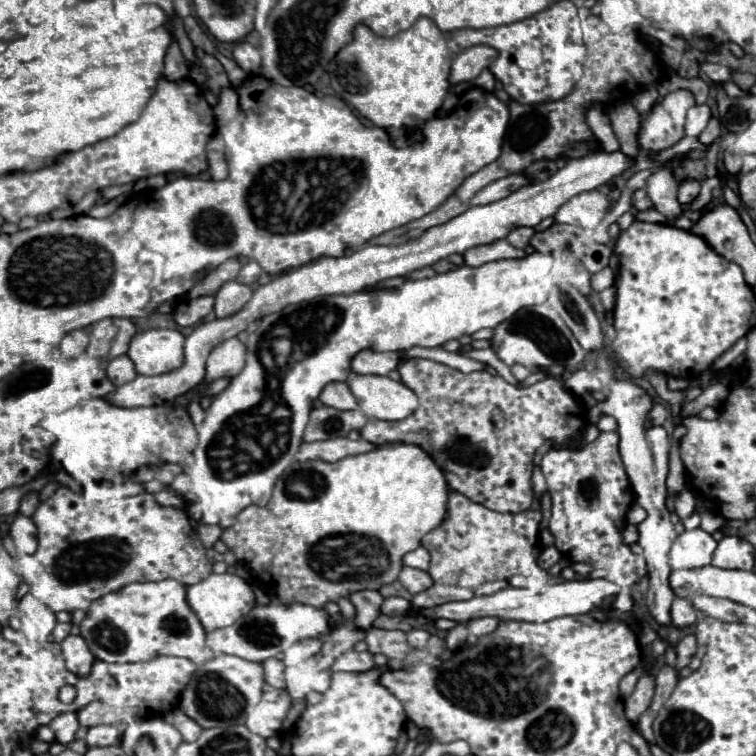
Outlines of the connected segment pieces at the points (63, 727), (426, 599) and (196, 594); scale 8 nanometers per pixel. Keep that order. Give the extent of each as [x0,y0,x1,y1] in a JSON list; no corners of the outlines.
[[49,713,79,743],[411,585,473,611],[187,573,257,633]]

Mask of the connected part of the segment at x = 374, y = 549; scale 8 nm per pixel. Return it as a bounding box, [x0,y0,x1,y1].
[221,441,449,607]

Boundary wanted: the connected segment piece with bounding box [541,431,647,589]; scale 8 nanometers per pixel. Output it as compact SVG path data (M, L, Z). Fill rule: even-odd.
M601 433L593 443L573 451L551 449L543 455L541 469L547 479L547 491L553 499L549 531L555 537L555 547L571 563L589 563L599 569L605 567L609 571L607 579L623 589L645 577L645 559L635 555L621 541L621 531L627 523L625 517L633 503L633 491L619 455L617 433ZM599 459L603 459L603 467L597 467Z

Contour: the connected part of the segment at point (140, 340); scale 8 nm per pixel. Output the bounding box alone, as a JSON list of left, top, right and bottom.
[127,329,185,375]

